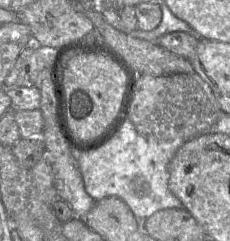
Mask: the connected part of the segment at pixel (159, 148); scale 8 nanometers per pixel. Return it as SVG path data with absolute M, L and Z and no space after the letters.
M128 119L115 137L101 148L77 154L85 191L95 201L118 197L134 216L144 221L164 209L184 209L182 202L170 191L169 164L179 148L187 141L159 141L139 134Z

